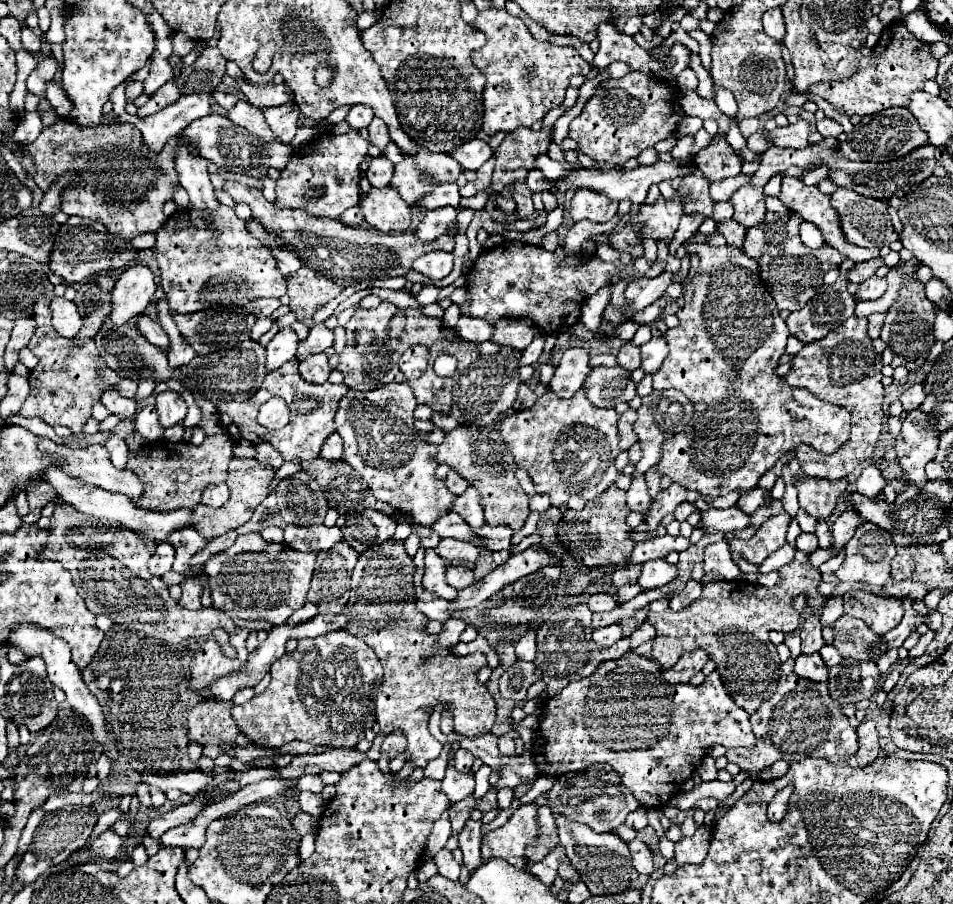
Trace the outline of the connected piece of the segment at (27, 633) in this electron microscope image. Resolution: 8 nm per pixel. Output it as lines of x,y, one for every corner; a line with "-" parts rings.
19,624
17,628
13,628
13,630
9,632
7,644
19,648
27,658
33,658
33,656
41,656
41,658
43,658
43,662
47,664
49,680
51,680
55,686
59,686
59,688
67,694
69,706
71,706
73,710
77,710
79,714
83,714
83,716
89,720
89,724
91,724
91,728
93,728
93,732
95,732
95,740
101,742
101,744
105,744
105,750
103,750
103,752
105,752
111,760
115,760
117,754
119,754
117,748
115,748
115,738
107,734
107,730
105,730
105,718
103,718
101,706
99,706
97,698
91,696
87,684
85,684
83,678
81,678
81,672
77,670
75,662
71,660
71,652
69,652
67,642
63,642
63,638
57,638
51,630
41,628
41,626
37,626
37,624
35,624
35,626
31,626
31,624

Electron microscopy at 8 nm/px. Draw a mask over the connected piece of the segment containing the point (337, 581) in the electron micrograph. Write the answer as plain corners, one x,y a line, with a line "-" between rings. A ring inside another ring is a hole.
347,540
337,542
331,550
317,552
317,566
315,566
315,574
313,574
311,590
309,590
307,598
317,604
321,614
331,614
331,612
339,614
343,610
343,606
347,604
349,590
351,590
351,572
353,572
357,558
359,558
357,550
351,548
347,544

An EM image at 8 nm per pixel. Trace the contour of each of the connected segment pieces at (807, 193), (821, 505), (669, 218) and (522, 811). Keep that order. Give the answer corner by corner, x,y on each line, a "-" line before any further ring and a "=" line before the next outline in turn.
783,178
783,186
781,186
781,192
779,192
779,200
795,214
799,214
803,220
809,220
813,222
821,232
823,232
823,238
829,246
833,246
835,250
839,250
841,254
845,254
849,260
853,262
865,262
865,260
871,260
871,258
877,258
879,256
879,248
859,248
855,244
851,244
843,230
841,230
841,222
839,222
839,214
837,210
831,206
831,196
829,194
823,194
817,186
805,186
801,182
801,178
=
797,458
789,464
791,474
799,474
799,480
795,480
795,488
799,492
799,506
809,512
817,520
825,520
833,510
837,496
845,492
847,480
823,480
823,478
811,478
801,470
801,464
=
677,194
671,200
659,196
657,202
653,204
641,204
639,206
639,222
643,224
641,236
671,242
681,214
683,214
683,200
=
521,804
505,826
485,834
481,844
483,860
499,856
517,868
525,868
525,846
533,844
539,836
537,810
537,804

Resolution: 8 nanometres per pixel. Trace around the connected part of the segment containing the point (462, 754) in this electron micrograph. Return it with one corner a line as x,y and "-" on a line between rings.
459,748
455,752
455,766
457,766
459,772
469,772
473,766
473,754
463,750
463,748

